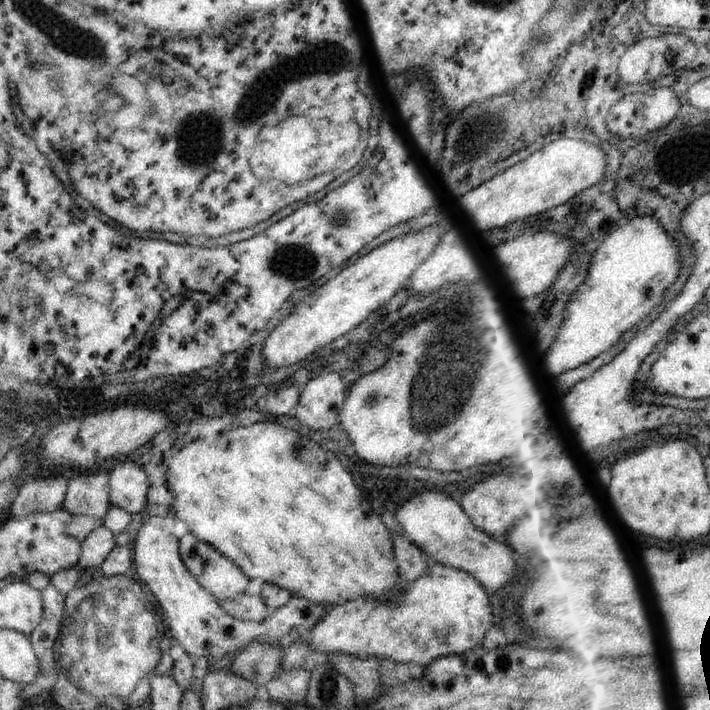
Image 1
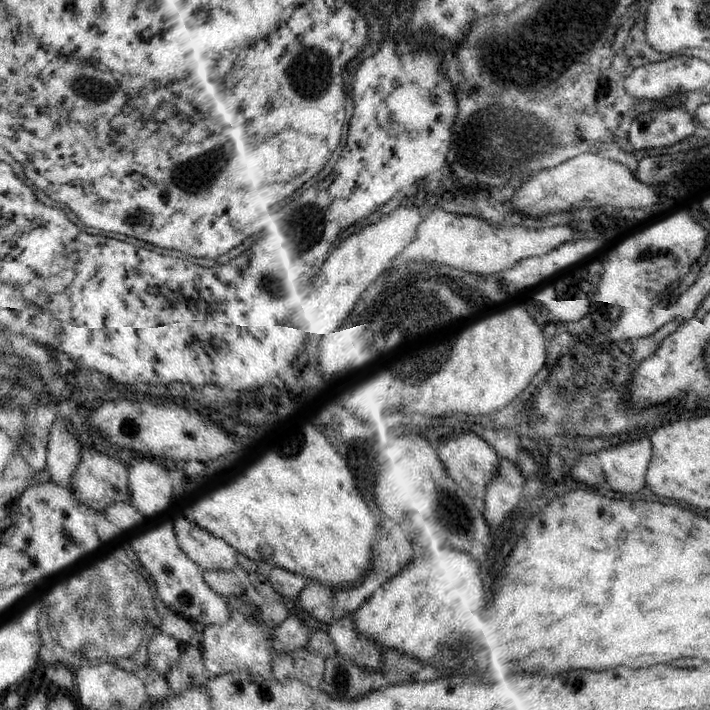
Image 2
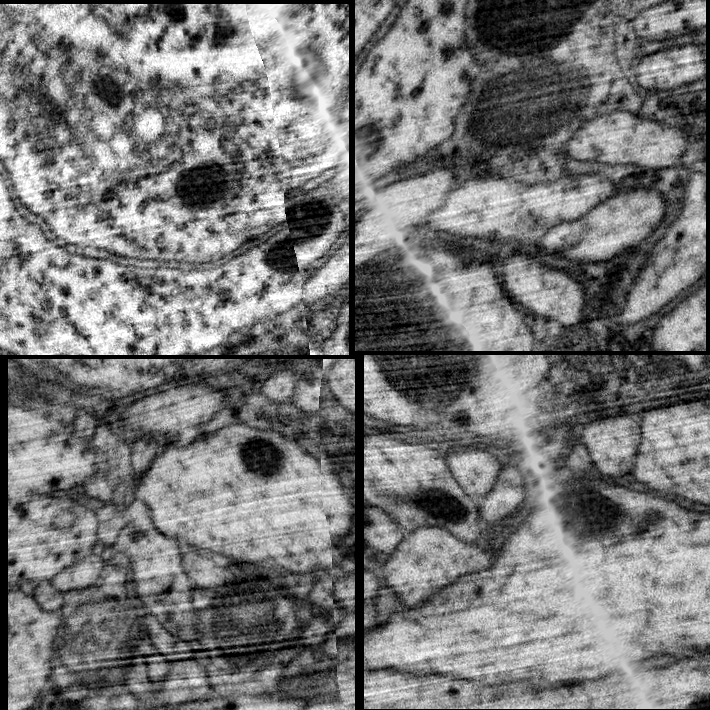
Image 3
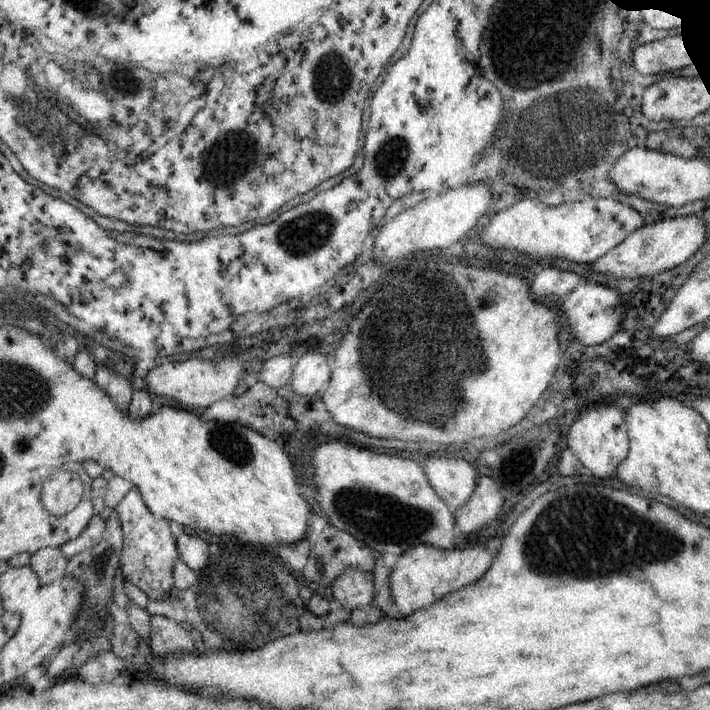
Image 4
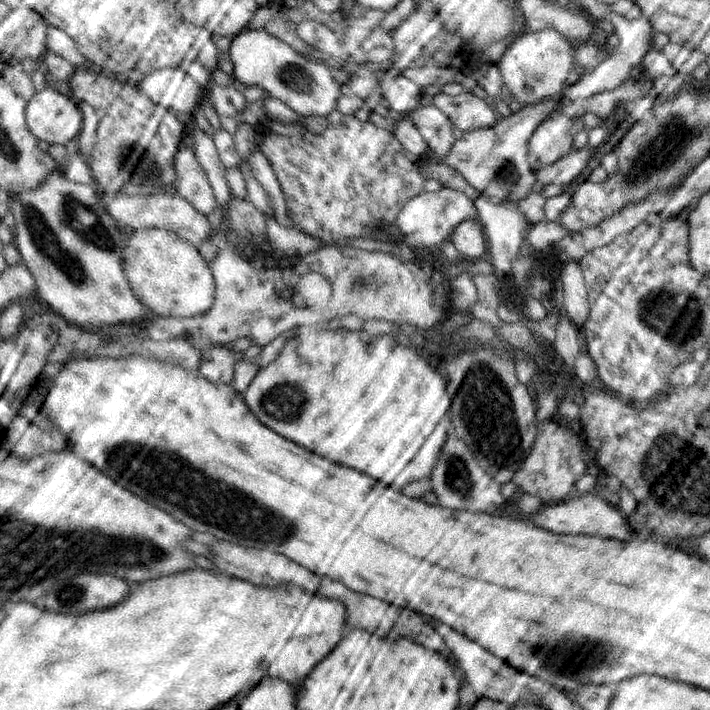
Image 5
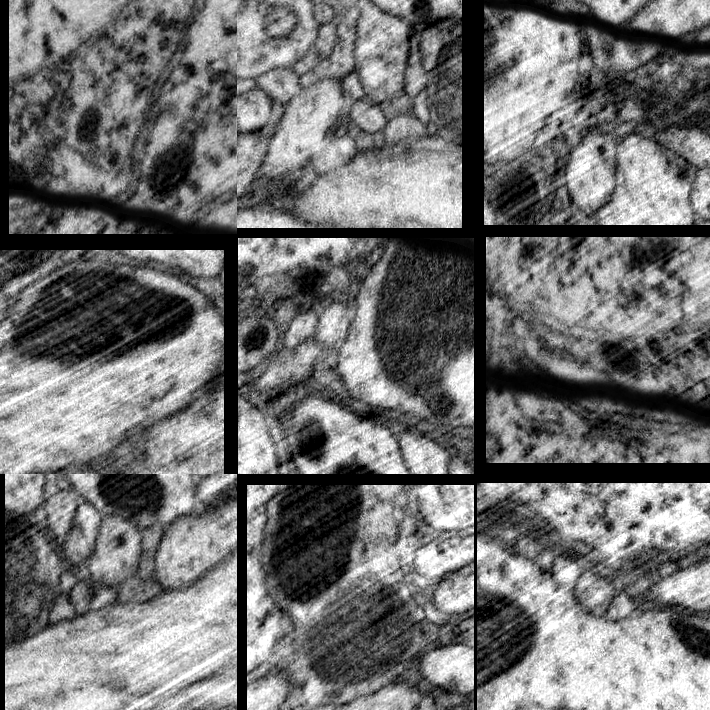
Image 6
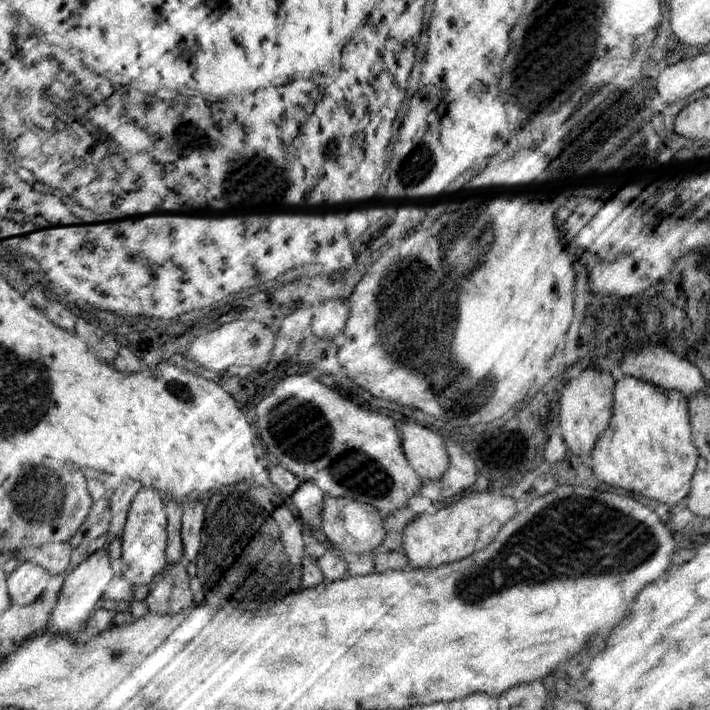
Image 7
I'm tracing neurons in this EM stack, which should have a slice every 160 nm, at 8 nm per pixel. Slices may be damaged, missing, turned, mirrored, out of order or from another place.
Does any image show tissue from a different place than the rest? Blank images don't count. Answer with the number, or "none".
5

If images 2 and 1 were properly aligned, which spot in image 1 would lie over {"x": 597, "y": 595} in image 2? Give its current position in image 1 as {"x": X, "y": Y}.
{"x": 596, "y": 594}

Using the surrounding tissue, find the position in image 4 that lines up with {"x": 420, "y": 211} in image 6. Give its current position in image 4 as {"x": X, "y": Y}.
{"x": 180, "y": 694}

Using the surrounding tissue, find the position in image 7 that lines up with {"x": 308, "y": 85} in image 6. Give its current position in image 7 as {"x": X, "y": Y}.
{"x": 75, "y": 565}

